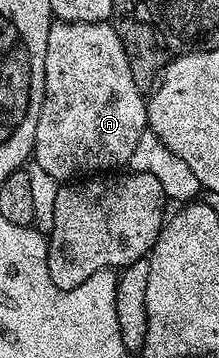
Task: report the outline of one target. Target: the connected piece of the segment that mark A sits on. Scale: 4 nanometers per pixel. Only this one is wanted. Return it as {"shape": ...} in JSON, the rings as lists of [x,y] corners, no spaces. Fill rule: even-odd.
{"shape":[[[66,20],[54,22],[52,26],[50,26],[49,33],[47,34],[45,97],[41,103],[39,122],[35,126],[35,138],[37,141],[33,143],[32,159],[39,166],[43,166],[43,170],[47,170],[47,174],[51,174],[51,178],[55,178],[58,182],[73,182],[78,178],[89,178],[94,174],[109,174],[114,170],[124,169],[129,163],[131,154],[135,154],[135,146],[139,146],[142,136],[146,135],[147,132],[146,103],[147,100],[143,95],[142,89],[137,88],[135,86],[135,78],[131,78],[131,66],[127,58],[127,50],[123,46],[119,34],[114,30],[112,23],[67,22]]]}

